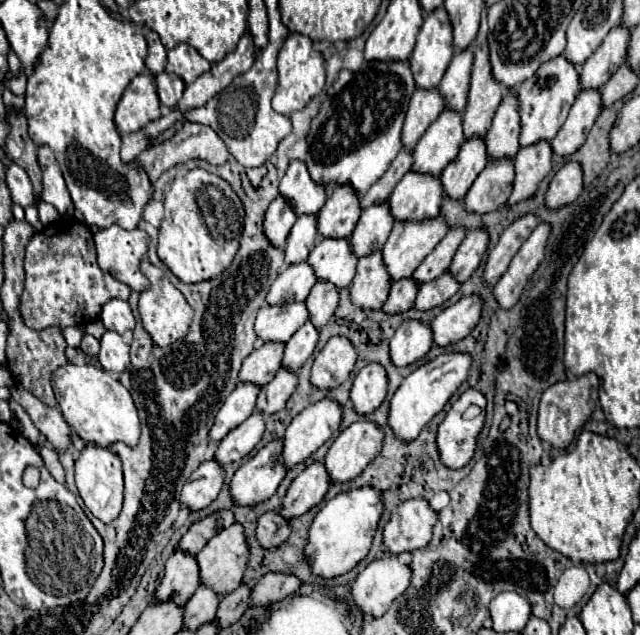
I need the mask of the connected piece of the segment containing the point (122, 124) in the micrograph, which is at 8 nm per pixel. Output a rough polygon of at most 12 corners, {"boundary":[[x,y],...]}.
{"boundary":[[139,74],[125,88],[115,126],[121,136],[161,118],[155,82]]}

